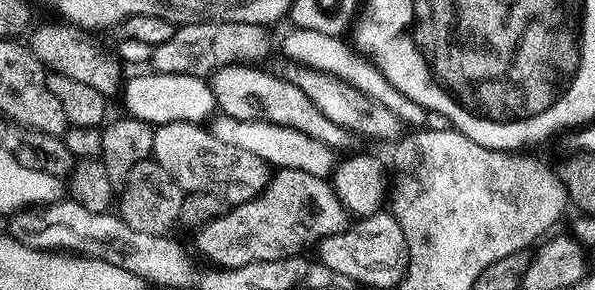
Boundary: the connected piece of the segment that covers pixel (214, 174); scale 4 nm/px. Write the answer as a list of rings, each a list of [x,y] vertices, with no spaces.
[[[174,122],[159,125],[154,131],[154,152],[152,158],[153,161],[160,164],[160,168],[164,168],[164,172],[168,172],[168,176],[172,176],[172,180],[182,189],[182,191],[191,194],[211,194],[212,196],[221,198],[222,201],[227,204],[237,204],[239,202],[252,200],[267,186],[267,184],[269,184],[272,177],[271,167],[267,166],[264,160],[260,160],[260,156],[252,156],[252,152],[243,152],[240,148],[235,148],[229,144],[223,144],[221,140],[216,140],[216,136],[210,134],[209,129],[207,129],[205,125],[196,122]]]

